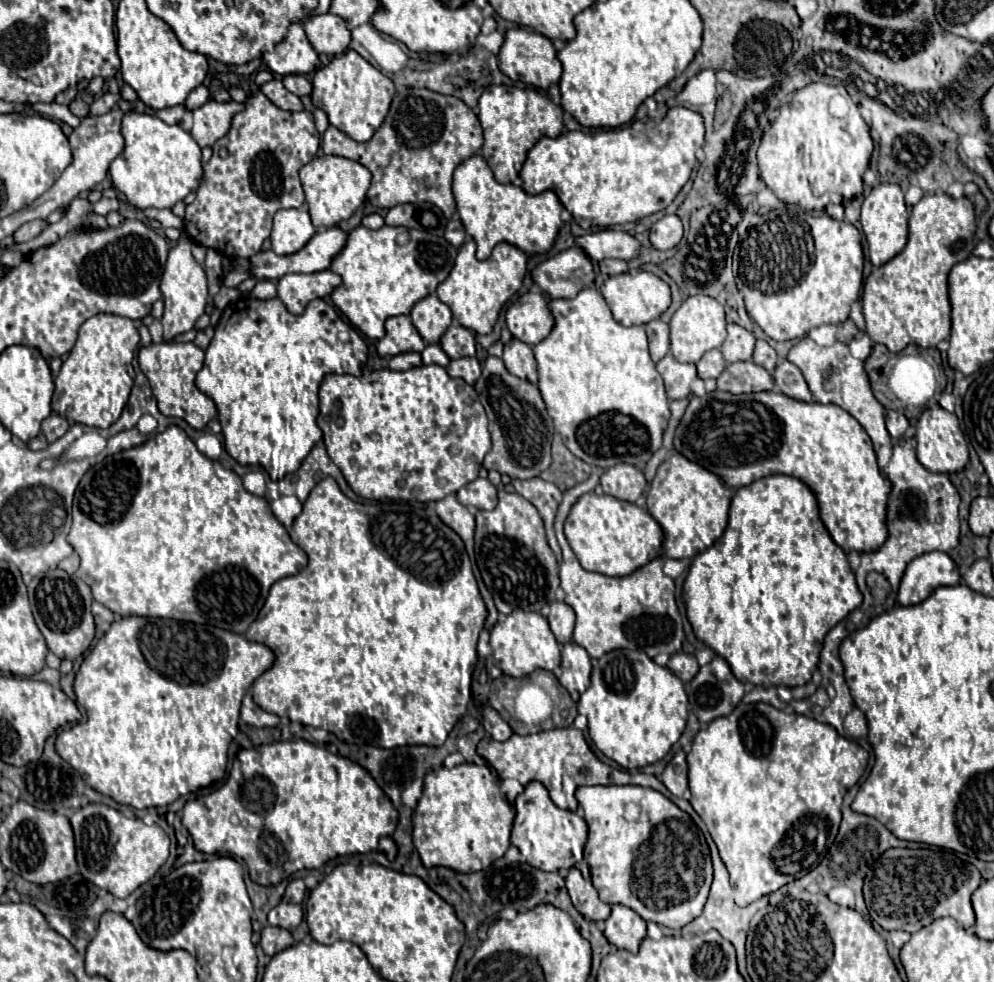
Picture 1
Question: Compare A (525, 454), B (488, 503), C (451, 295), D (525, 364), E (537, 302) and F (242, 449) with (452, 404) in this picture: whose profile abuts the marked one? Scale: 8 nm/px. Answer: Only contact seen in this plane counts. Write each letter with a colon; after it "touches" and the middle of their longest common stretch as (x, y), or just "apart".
A: touches (487, 419)
B: touches (466, 483)
C: apart
D: apart
E: apart
F: touches (318, 395)

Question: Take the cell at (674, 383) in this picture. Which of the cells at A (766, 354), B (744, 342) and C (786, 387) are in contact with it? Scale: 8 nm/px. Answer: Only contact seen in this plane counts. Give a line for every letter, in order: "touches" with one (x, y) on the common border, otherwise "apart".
A: apart
B: apart
C: apart

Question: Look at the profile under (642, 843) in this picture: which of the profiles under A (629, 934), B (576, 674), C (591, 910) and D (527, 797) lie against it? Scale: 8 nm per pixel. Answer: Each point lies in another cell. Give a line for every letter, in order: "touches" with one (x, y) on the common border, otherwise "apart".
A: touches (631, 909)
B: apart
C: touches (599, 896)
D: touches (583, 849)

